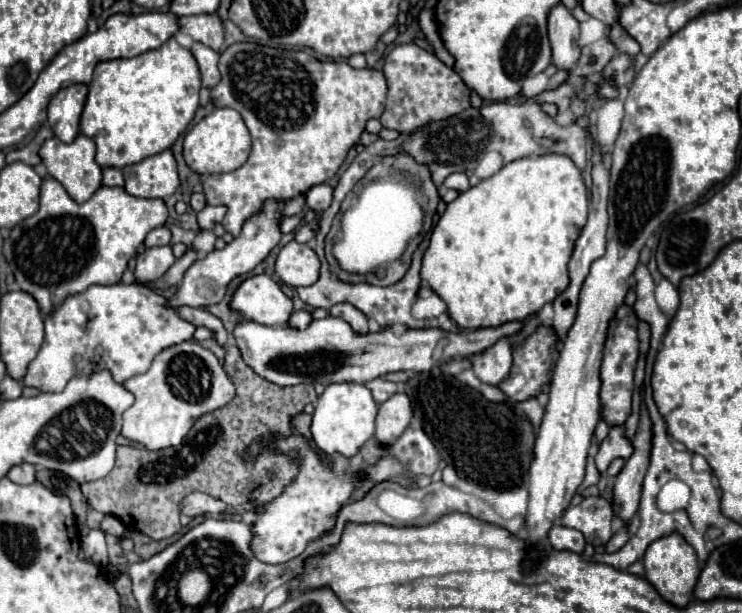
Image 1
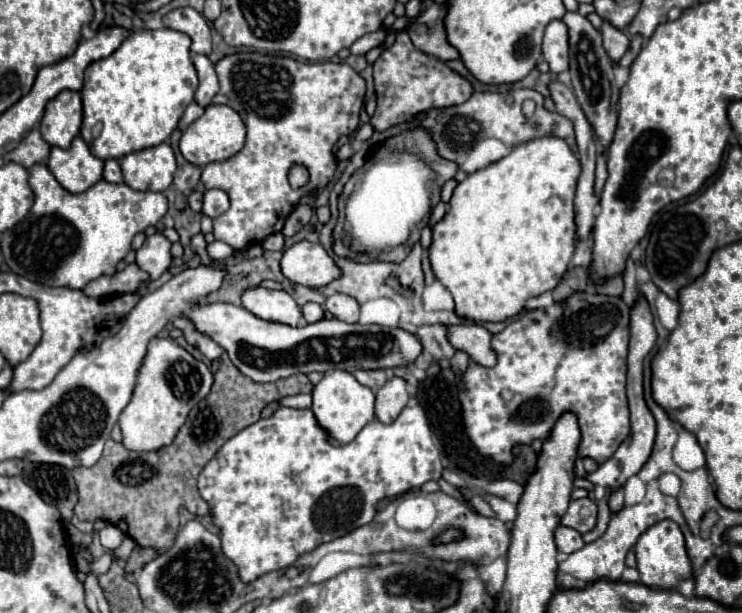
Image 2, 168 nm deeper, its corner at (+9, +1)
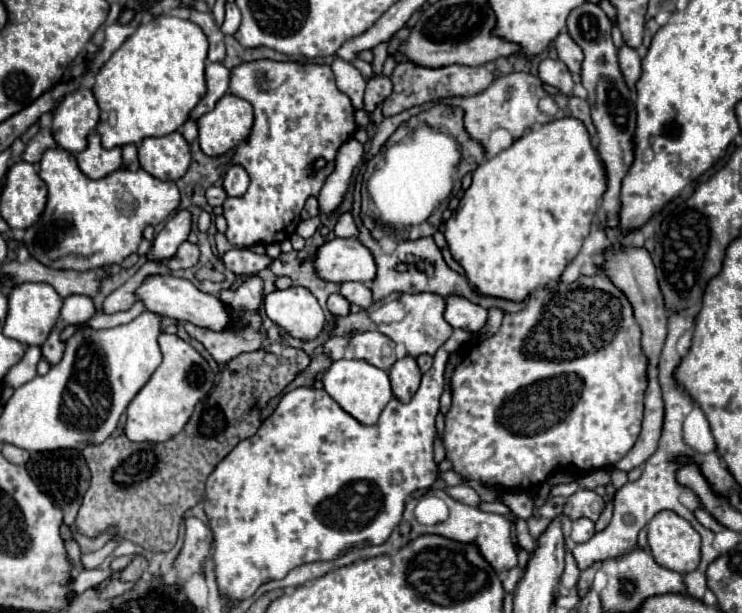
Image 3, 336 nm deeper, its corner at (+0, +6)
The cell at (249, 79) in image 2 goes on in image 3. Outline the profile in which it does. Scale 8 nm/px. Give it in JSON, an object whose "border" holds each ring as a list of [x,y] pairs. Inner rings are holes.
{"border":[[[255,60],[237,66],[231,72],[231,94],[245,98],[255,108],[255,130],[245,144],[237,146],[231,164],[241,164],[251,178],[247,192],[239,198],[227,198],[223,202],[223,216],[227,220],[227,240],[237,248],[249,248],[253,244],[275,244],[291,238],[301,222],[301,210],[309,196],[317,196],[327,174],[333,170],[333,160],[339,146],[353,136],[355,118],[353,106],[347,94],[335,86],[335,76],[329,66],[297,64],[297,62],[273,62]],[[317,158],[325,158],[327,166],[319,174],[311,174],[311,166]]]}

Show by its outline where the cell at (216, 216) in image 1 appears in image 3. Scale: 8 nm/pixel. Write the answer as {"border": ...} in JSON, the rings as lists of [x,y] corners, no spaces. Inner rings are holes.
{"border":[[[231,166],[223,178],[223,188],[229,196],[243,196],[249,186],[249,174],[243,166]]]}

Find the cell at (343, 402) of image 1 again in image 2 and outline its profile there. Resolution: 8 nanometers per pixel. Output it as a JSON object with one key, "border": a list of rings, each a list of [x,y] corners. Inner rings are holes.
{"border":[[[332,371],[322,377],[322,381],[312,391],[312,413],[318,425],[328,433],[330,443],[346,445],[350,443],[362,427],[374,419],[374,391],[360,385],[352,373]]]}

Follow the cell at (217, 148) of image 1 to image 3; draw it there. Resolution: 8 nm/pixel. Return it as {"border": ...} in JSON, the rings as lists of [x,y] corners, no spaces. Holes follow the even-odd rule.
{"border":[[[225,94],[211,112],[197,120],[199,144],[207,156],[221,156],[245,140],[253,126],[253,108],[247,100]]]}

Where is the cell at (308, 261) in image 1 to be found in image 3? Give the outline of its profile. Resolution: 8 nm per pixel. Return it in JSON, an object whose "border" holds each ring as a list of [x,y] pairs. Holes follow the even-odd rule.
{"border":[[[335,238],[325,242],[317,250],[315,268],[323,280],[331,282],[371,282],[377,274],[371,250],[357,238]]]}

